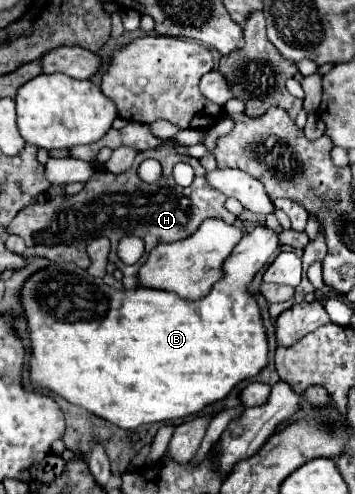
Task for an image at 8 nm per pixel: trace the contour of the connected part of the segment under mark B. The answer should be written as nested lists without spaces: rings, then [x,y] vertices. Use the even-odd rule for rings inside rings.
[[[254,227],[252,233],[244,235],[242,241],[234,247],[232,255],[226,259],[224,263],[224,275],[218,283],[214,283],[212,291],[198,301],[184,301],[180,299],[176,293],[168,293],[168,291],[156,291],[156,289],[120,289],[114,291],[112,287],[108,287],[102,279],[90,277],[86,271],[78,269],[74,263],[66,263],[66,265],[50,265],[48,269],[42,269],[38,273],[34,273],[24,289],[22,289],[22,303],[26,309],[26,317],[28,317],[28,325],[30,325],[30,341],[32,341],[32,357],[30,357],[30,375],[34,385],[38,387],[46,387],[58,395],[62,395],[66,401],[80,405],[84,409],[88,409],[90,413],[122,427],[122,429],[136,429],[140,425],[146,423],[158,423],[158,421],[172,421],[172,419],[182,419],[188,415],[196,415],[198,411],[202,411],[206,405],[212,405],[216,401],[222,401],[224,397],[228,397],[228,393],[244,379],[256,377],[266,365],[268,365],[268,337],[266,337],[266,327],[262,323],[262,315],[260,315],[260,307],[256,297],[250,291],[250,283],[254,279],[254,275],[262,269],[262,265],[266,265],[266,261],[270,259],[270,255],[278,249],[278,235],[268,229],[268,227]]]

